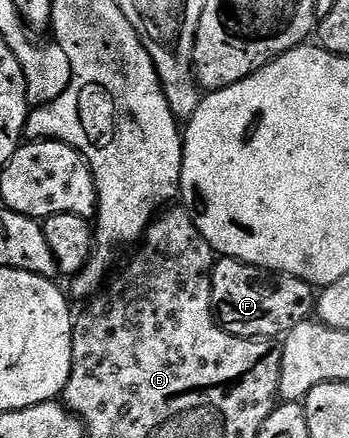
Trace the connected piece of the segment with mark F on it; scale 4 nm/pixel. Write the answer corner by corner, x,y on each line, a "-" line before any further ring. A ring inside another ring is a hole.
223,257
216,260
215,270
211,272
211,308
226,333
248,339
279,339
316,312
317,293
307,281
246,265
244,261
234,261
232,257

